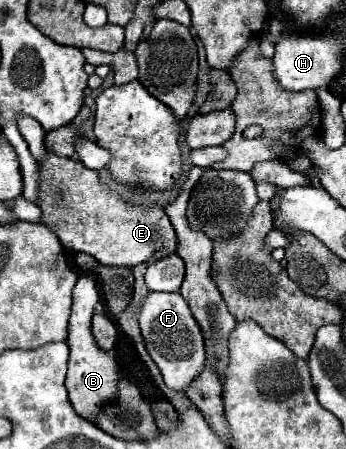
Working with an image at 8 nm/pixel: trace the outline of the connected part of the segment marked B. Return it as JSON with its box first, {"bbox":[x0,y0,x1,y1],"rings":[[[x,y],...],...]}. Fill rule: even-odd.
{"bbox":[66,274,118,420],"rings":[[[82,274],[80,280],[74,286],[74,304],[72,304],[72,316],[70,316],[70,332],[68,332],[68,346],[70,346],[70,362],[68,362],[68,376],[66,376],[66,388],[70,394],[70,402],[76,408],[78,414],[82,414],[88,420],[94,420],[98,410],[100,410],[100,402],[110,402],[116,398],[116,380],[118,380],[118,372],[116,372],[116,364],[114,364],[114,356],[110,356],[108,352],[100,350],[96,346],[96,340],[92,338],[92,330],[90,330],[90,322],[94,316],[94,308],[100,300],[98,294],[98,286],[96,286],[96,278],[94,274]]]}

